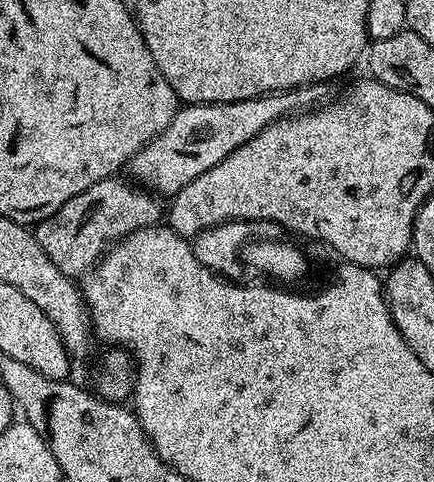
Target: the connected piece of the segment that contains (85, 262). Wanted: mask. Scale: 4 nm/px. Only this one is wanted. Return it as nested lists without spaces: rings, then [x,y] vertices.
[[[116,175],[93,183],[93,187],[81,191],[81,195],[73,195],[73,199],[49,219],[34,226],[33,232],[37,243],[41,243],[41,251],[57,263],[57,271],[72,279],[82,278],[102,261],[108,249],[126,241],[130,233],[164,220],[165,205],[159,202],[162,200],[152,190],[121,178]]]

